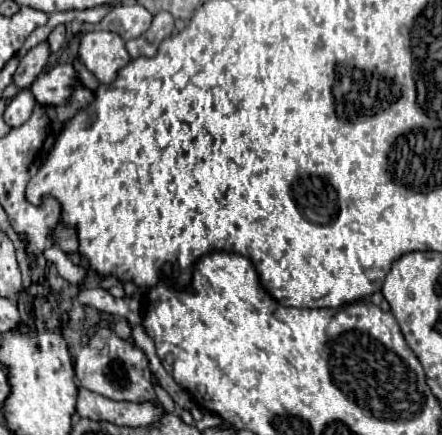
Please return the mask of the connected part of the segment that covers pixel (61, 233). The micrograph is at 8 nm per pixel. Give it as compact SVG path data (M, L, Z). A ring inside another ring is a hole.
M58 224L56 230L54 230L54 240L60 244L60 248L62 248L66 254L78 250L78 238L76 238L76 232L74 232L72 228L66 228L66 226Z

